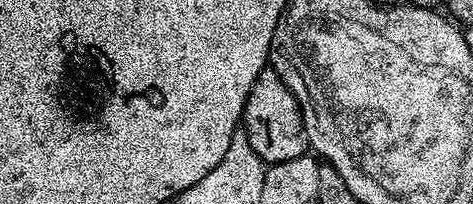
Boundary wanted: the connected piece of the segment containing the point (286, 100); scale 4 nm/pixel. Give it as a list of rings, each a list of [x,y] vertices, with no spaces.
[[[272,68],[259,72],[259,80],[255,80],[247,96],[243,115],[243,137],[249,141],[251,148],[255,148],[258,159],[266,164],[295,160],[300,154],[306,153],[301,106],[287,88],[287,84],[283,84],[281,77]]]

